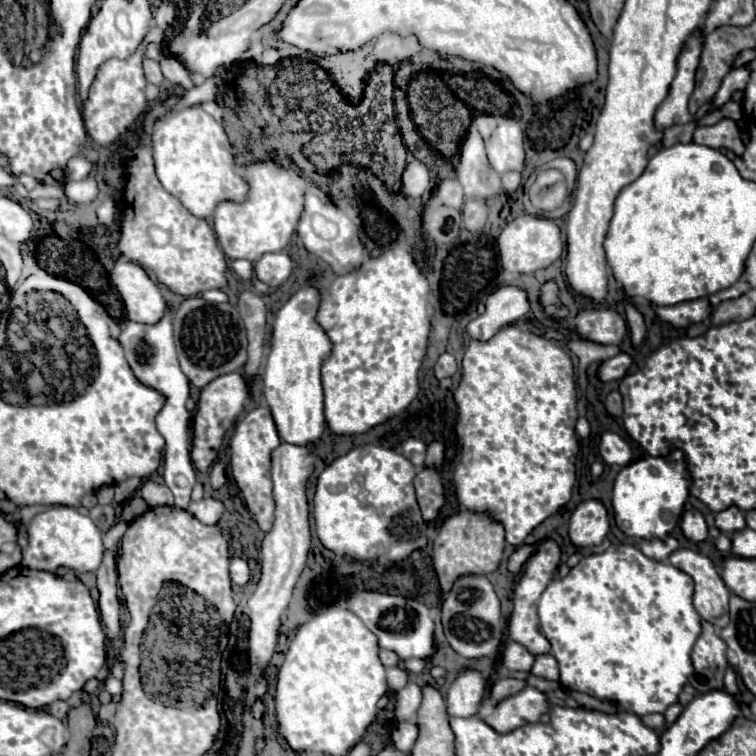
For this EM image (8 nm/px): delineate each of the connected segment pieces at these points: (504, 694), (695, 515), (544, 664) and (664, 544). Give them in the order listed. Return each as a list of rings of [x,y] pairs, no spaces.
[[[505,678],[505,680],[499,680],[491,686],[491,704],[497,704],[513,694],[517,694],[519,690],[525,688],[525,680],[517,680],[517,678]]]
[[[697,510],[683,512],[681,528],[683,528],[683,534],[693,542],[701,542],[707,538],[707,524],[705,524],[701,512],[697,512]]]
[[[543,654],[535,658],[535,664],[531,668],[533,676],[545,678],[545,680],[559,680],[559,668],[557,668],[557,660],[551,654]]]
[[[673,536],[665,538],[665,540],[641,540],[639,548],[645,556],[661,562],[661,560],[667,560],[673,550],[679,548],[679,542]]]

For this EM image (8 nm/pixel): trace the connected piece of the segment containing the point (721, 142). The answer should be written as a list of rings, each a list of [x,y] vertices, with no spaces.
[[[729,118],[717,122],[715,126],[703,126],[695,130],[693,142],[697,144],[705,144],[709,148],[727,148],[731,152],[735,152],[737,156],[745,150],[745,144],[741,140],[741,132],[737,128],[737,124]]]

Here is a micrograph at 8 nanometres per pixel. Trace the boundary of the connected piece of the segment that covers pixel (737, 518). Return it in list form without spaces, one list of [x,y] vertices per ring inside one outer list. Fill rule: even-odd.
[[[729,506],[727,510],[721,510],[715,514],[715,526],[725,532],[725,534],[733,534],[745,528],[745,516],[743,510],[739,510],[737,506]]]

